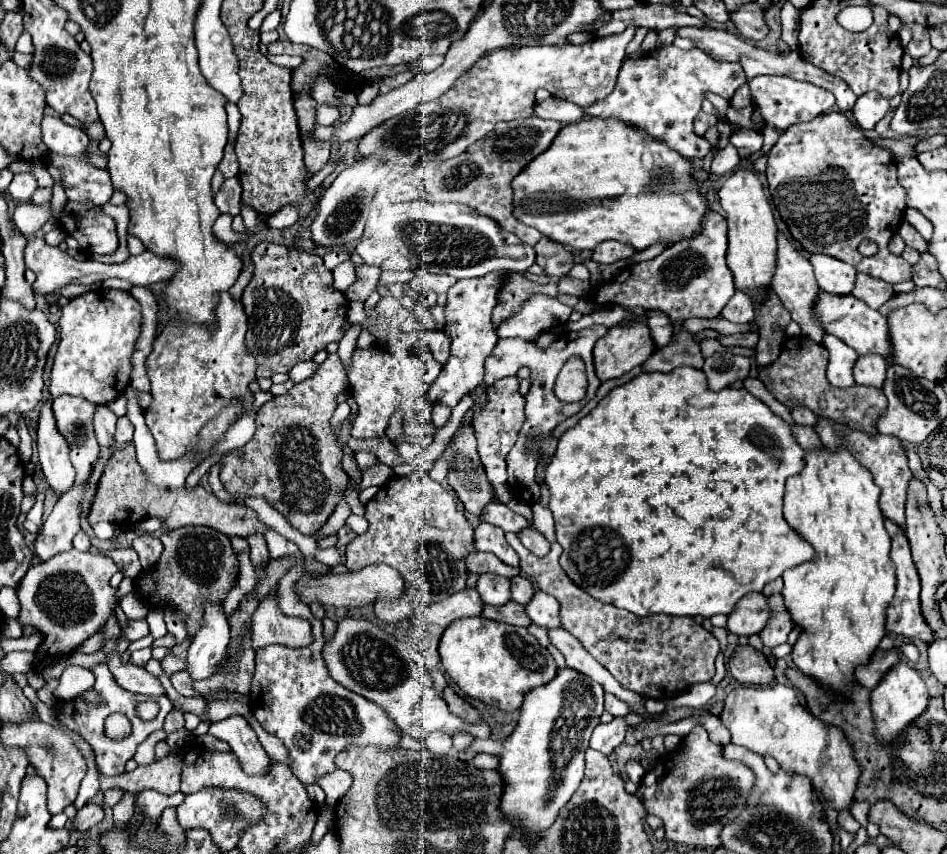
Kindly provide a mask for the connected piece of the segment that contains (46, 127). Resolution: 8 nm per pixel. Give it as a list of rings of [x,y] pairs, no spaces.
[[[45,116],[41,128],[43,128],[43,142],[47,144],[49,152],[63,154],[63,156],[89,154],[87,134],[79,128],[65,124],[61,118]]]

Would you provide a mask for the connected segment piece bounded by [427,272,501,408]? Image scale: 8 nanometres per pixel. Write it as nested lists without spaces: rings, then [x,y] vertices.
[[[501,272],[487,274],[483,278],[469,278],[457,280],[455,286],[447,292],[447,306],[445,306],[445,330],[451,334],[451,356],[443,366],[437,380],[431,384],[427,398],[433,404],[443,404],[455,408],[459,400],[469,394],[475,386],[483,384],[485,378],[485,358],[495,348],[495,326],[491,322],[491,310],[497,302],[497,292],[501,286]]]

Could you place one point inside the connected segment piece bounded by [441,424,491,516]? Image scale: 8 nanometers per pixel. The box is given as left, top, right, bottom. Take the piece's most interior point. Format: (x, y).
(466, 475)

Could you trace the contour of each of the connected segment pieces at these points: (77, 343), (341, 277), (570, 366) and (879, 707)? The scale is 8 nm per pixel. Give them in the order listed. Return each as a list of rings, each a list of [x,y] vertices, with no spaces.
[[[97,288],[61,308],[59,346],[49,378],[51,398],[71,394],[93,404],[109,404],[131,382],[133,352],[141,334],[141,306],[129,292]]]
[[[349,260],[349,262],[339,264],[339,266],[333,270],[333,278],[335,278],[335,286],[337,286],[341,292],[345,292],[345,290],[353,284],[353,280],[355,280],[355,266],[353,266],[353,262]]]
[[[571,358],[555,380],[555,398],[561,398],[561,402],[577,402],[585,396],[585,388],[585,366],[579,358]]]
[[[897,662],[883,678],[881,682],[871,690],[871,710],[875,716],[875,726],[877,726],[877,738],[881,742],[891,742],[901,734],[901,730],[919,714],[923,714],[925,706],[929,700],[929,692],[925,688],[923,678],[919,672],[915,672],[911,666],[905,662]]]

